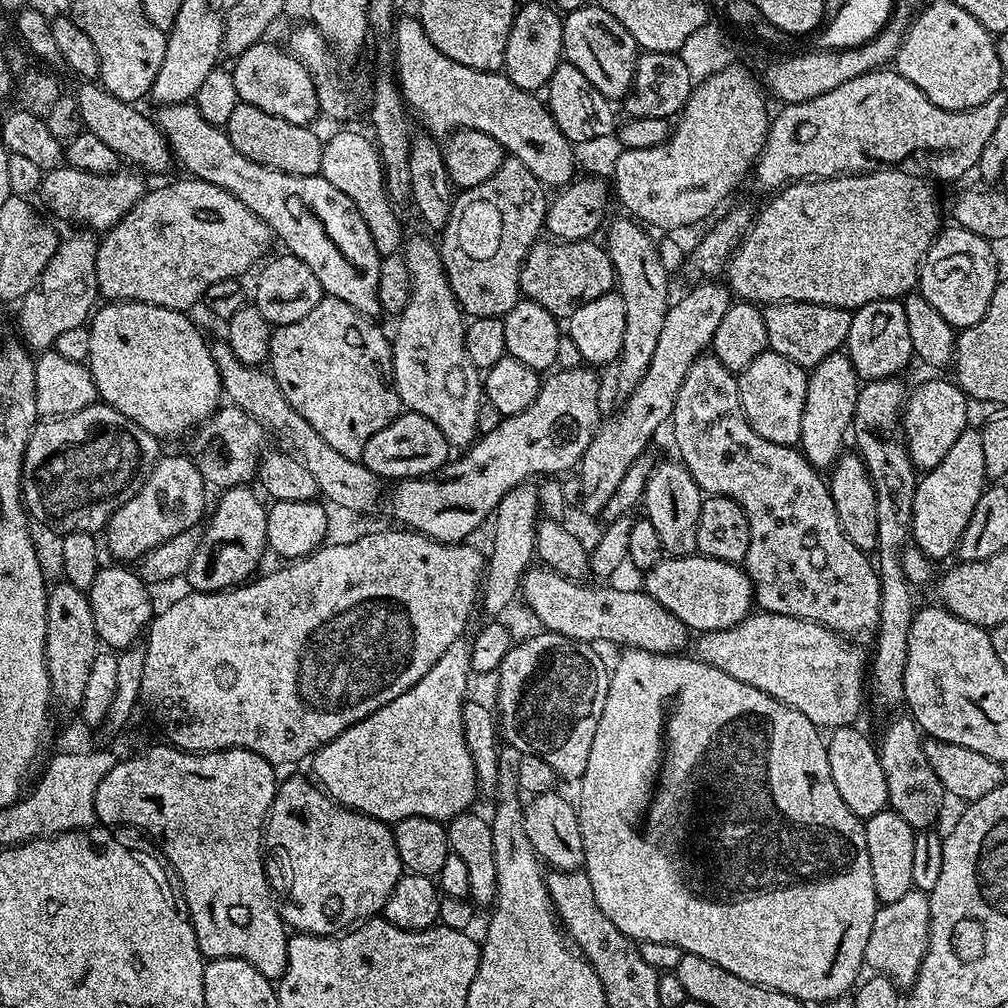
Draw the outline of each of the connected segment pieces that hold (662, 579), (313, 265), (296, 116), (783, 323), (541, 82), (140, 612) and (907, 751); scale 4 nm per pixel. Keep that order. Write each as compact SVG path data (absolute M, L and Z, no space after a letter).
M693 554L665 558L647 569L643 591L653 596L693 633L726 630L742 622L753 611L754 597L748 573L739 564Z
M195 103L187 104L165 104L159 109L160 113L155 113L154 119L157 127L160 128L160 133L168 139L168 149L171 150L175 163L181 164L185 168L189 177L197 180L210 182L214 186L222 186L222 190L226 190L230 194L234 194L234 198L238 198L238 202L242 202L242 206L246 206L246 210L250 210L258 218L262 218L262 222L266 222L269 228L272 229L275 239L281 240L285 244L287 251L291 255L297 256L302 262L306 262L306 266L310 266L310 270L314 270L314 278L318 278L318 282L324 288L325 293L334 298L338 298L342 302L346 302L350 306L354 306L354 310L358 310L361 314L369 318L376 318L376 315L381 315L380 299L378 298L378 274L380 273L381 254L375 249L375 244L372 241L370 230L367 229L366 222L363 221L362 214L355 208L354 202L350 200L337 187L332 186L330 182L321 175L318 176L299 176L298 174L286 174L279 172L273 168L262 166L258 162L250 162L250 158L246 158L246 154L238 154L238 150L234 150L234 142L230 142L227 131L221 125L211 124L206 122L206 118L202 118L200 111L196 109Z
M261 42L250 46L241 56L235 57L230 71L234 78L234 87L238 90L241 104L258 106L274 118L286 118L291 124L311 125L315 116L321 115L316 81L298 58L294 58L287 47Z
M779 300L777 304L767 305L763 313L769 349L782 354L782 358L790 358L790 362L799 368L811 370L847 345L852 321L852 312L847 308L831 308L801 300Z
M521 3L516 10L516 17L510 30L510 38L504 51L503 75L507 76L514 86L527 92L539 93L547 85L554 70L562 62L564 47L562 46L561 13L555 7L547 8L544 4Z
M128 566L101 567L98 578L94 578L94 586L88 588L90 610L94 614L94 630L99 643L108 650L123 650L137 643L145 635L152 622L154 607L149 585Z
M903 715L892 718L897 720L890 721L878 739L882 774L886 774L888 808L898 813L913 830L928 830L940 816L940 807L946 801L946 793L942 782L938 782L938 774L934 774L934 770L930 770L930 762L926 762L919 726L911 715Z

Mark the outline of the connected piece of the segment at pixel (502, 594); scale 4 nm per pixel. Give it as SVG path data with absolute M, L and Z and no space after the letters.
M532 482L511 488L502 498L502 502L498 502L494 513L496 525L492 528L492 556L490 552L490 559L482 577L482 604L484 600L485 610L492 615L489 617L499 617L496 615L515 596L517 599L522 577L536 556L536 526L541 516L540 494L537 485Z

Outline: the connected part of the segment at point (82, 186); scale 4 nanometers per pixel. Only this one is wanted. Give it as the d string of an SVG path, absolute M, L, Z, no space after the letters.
M67 166L51 168L44 174L44 181L40 183L39 199L44 199L44 204L60 220L77 220L77 225L91 228L97 233L103 234L117 224L131 208L136 205L145 194L146 183L145 177L139 171L121 170L119 172L110 172L108 175L86 174L82 170L74 170Z

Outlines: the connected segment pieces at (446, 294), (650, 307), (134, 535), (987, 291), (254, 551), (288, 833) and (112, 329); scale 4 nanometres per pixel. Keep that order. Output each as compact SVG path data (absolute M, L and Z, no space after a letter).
M409 235L403 243L402 255L408 270L409 294L406 306L399 313L396 332L392 334L393 387L405 409L430 418L446 438L449 447L464 450L477 439L478 410L484 403L480 370L474 366L465 349L466 320L448 284L439 247L422 236Z
M623 219L609 226L606 251L612 259L612 269L616 271L620 297L626 302L626 334L622 334L622 350L615 368L616 384L621 393L627 394L636 389L638 382L642 382L642 374L646 374L658 347L658 334L662 334L670 303L670 275L663 266L657 241L652 241L647 236L649 233L635 219Z
M161 455L152 467L152 473L146 478L142 490L138 490L138 494L134 494L134 498L130 498L126 506L119 508L108 519L106 535L108 548L116 559L113 561L139 561L140 557L154 550L154 546L174 538L174 534L182 534L182 530L187 528L196 528L205 515L204 491L206 485L202 474L198 474L194 462L189 460L187 455Z
M955 226L945 227L937 236L936 241L930 246L930 250L924 255L924 263L920 265L920 278L918 281L919 295L926 298L926 302L930 302L930 306L934 306L934 310L938 310L938 314L942 314L942 318L946 318L946 322L952 325L953 329L963 330L974 326L986 314L986 310L990 306L990 298L994 294L998 283L998 275L996 276L996 256L992 253L993 245L989 241L984 240L978 234L974 234L965 228L957 228Z
M241 486L239 488L225 488L219 493L220 501L216 504L216 509L207 517L206 523L200 532L200 541L194 550L194 558L190 558L190 566L186 573L187 587L194 592L226 592L229 588L235 588L253 579L256 567L260 564L264 552L268 548L266 538L266 518L268 508L265 501L259 495L255 496L251 492L251 487Z
M292 776L285 784L283 781L276 789L276 797L272 800L272 809L268 811L268 818L262 833L264 872L268 876L268 882L273 893L282 901L279 910L289 929L296 932L306 932L309 936L334 936L383 913L386 898L390 898L390 890L394 890L394 886L400 881L402 865L398 858L398 846L394 846L392 828L385 821L376 820L364 812L355 812L353 808L346 808L343 804L337 804L323 788L317 786L311 779L308 780L303 780L300 776Z
M137 300L108 302L103 306L95 309L90 320L86 361L96 383L97 397L103 403L157 438L183 437L221 407L220 375L209 341L204 341L203 334L187 320L189 317L185 313L153 304L139 304Z

